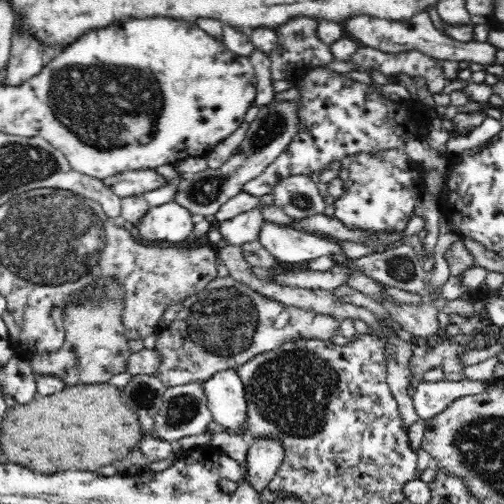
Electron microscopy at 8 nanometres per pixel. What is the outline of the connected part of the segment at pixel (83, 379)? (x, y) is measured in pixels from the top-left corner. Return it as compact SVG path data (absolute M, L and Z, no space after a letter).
M100 276L74 292L63 306L63 311L67 312L64 346L58 352L32 356L31 366L35 373L56 376L67 386L108 383L112 376L124 373L132 354L122 323L125 302L125 290L113 276Z

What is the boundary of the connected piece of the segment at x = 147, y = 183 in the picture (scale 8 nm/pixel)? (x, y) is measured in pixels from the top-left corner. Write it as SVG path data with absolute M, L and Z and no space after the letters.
M155 169L125 170L106 176L100 182L108 185L110 191L117 197L126 198L140 196L150 190L160 188L166 184L166 179L160 176Z

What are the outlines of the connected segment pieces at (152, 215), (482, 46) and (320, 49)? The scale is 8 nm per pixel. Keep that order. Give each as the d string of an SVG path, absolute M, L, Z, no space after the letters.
M176 201L151 207L136 225L138 234L151 242L181 243L193 236L192 215Z
M426 11L418 12L412 18L405 21L389 21L371 16L356 16L345 20L344 26L350 32L352 39L360 45L370 46L382 52L404 52L404 50L419 50L434 59L441 61L468 61L476 64L494 66L496 64L496 53L498 49L484 41L460 42L455 38L440 33L434 25L430 15Z
M294 17L294 20L285 22L282 26L275 29L278 33L278 44L274 52L269 53L270 72L273 80L296 81L304 76L306 71L312 68L327 66L334 62L334 55L331 53L329 44L326 44L318 38L317 35L318 20L308 17Z

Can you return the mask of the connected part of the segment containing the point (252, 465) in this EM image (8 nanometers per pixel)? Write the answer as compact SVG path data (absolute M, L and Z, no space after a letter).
M266 438L251 442L242 468L242 481L261 494L265 489L268 490L284 458L284 448L276 440Z

